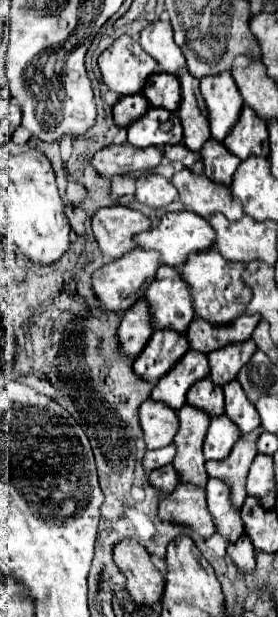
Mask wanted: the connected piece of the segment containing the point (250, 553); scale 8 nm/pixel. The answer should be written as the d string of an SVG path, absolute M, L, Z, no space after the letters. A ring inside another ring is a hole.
M246 533L234 545L228 545L228 555L240 571L252 571L256 567L256 549L250 537L246 537Z

